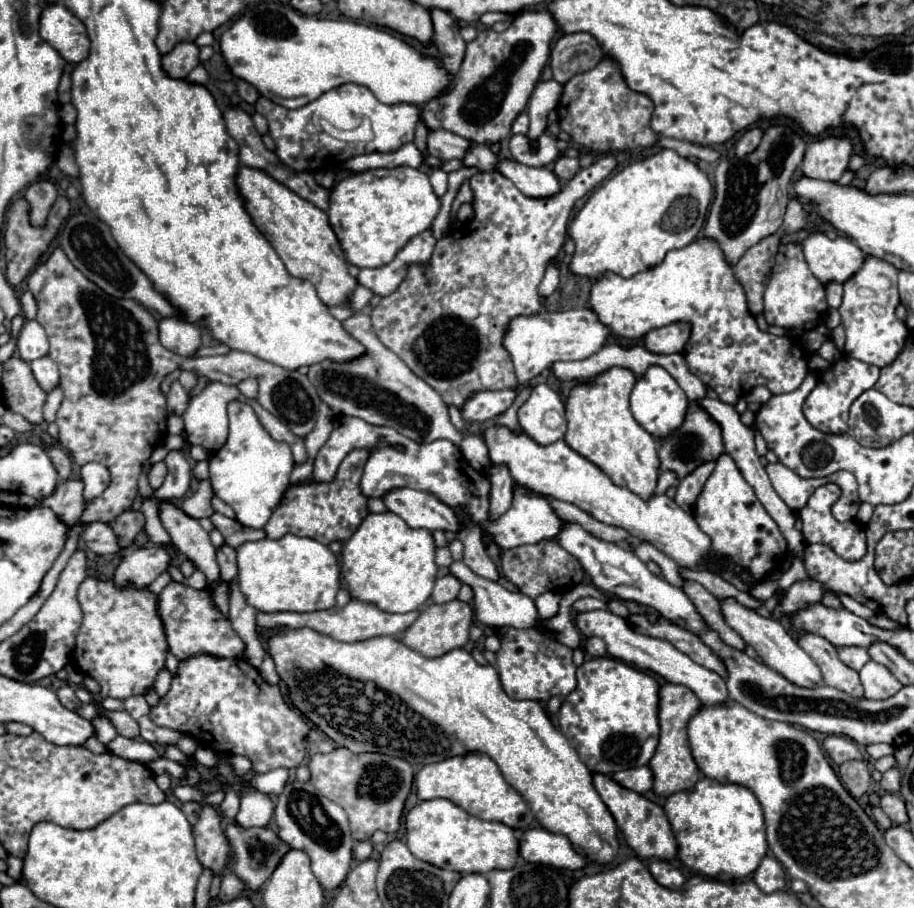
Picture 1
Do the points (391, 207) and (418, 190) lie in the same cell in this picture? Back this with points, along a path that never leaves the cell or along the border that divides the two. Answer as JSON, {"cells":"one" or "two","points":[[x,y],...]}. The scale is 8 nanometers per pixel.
{"cells":"one","points":[[401,192]]}

